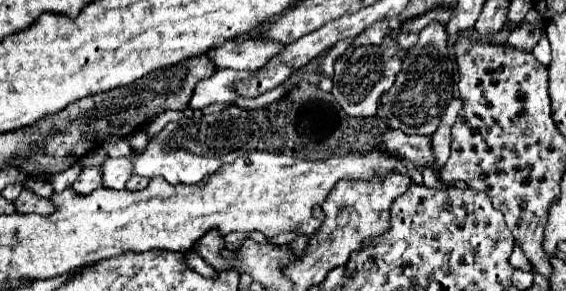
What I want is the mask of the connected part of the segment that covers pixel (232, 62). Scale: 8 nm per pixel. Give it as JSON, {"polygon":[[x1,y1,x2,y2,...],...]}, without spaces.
{"polygon":[[255,38,245,42,227,42,223,48,215,48,209,52,215,56,215,64,219,68,233,68,233,70,257,70,263,68,273,56,277,56,285,48,283,42,269,40,269,38]]}

